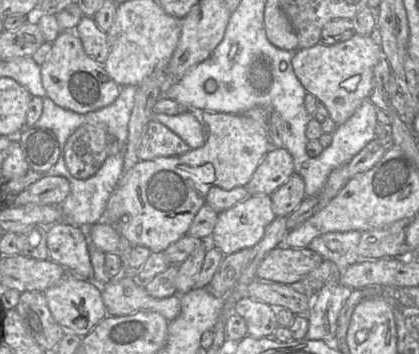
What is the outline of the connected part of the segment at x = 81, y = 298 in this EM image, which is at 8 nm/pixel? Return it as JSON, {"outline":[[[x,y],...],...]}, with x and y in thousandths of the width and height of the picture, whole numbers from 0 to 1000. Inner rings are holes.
{"outline":[[[167,774],[158,777],[134,802],[115,814],[105,833],[117,876],[131,907],[155,935],[174,935],[191,952],[203,952],[217,932],[255,893],[253,867],[243,842],[243,811],[220,791],[205,791]]]}

